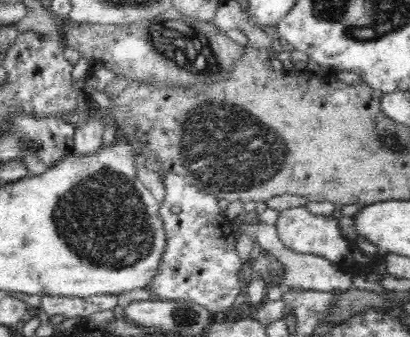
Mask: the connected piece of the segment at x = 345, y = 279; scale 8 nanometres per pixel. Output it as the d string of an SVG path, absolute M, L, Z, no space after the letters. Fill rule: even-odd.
M259 222L255 225L242 225L239 231L245 231L250 236L256 237L263 249L266 249L271 257L277 259L281 264L281 279L279 286L282 289L295 288L298 290L324 291L339 293L347 291L352 286L351 276L337 268L335 264L329 263L325 258L313 254L299 254L291 249L285 248L277 237L274 225Z

